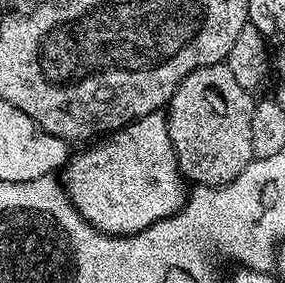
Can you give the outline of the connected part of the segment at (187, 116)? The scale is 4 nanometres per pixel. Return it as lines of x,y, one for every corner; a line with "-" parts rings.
227,63
202,66
178,86
178,90
166,105
166,115
181,173
193,185
205,184
218,188
234,182
234,178
238,178
238,174
246,170
246,166
254,158
250,146
250,118
254,114
255,105
253,93
236,81

